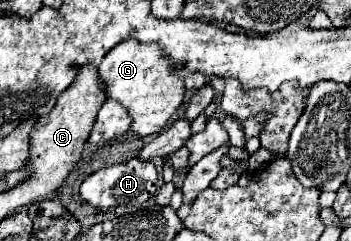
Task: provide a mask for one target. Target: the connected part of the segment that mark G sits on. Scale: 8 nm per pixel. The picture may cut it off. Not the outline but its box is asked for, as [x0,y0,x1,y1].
[99,39,185,137]

